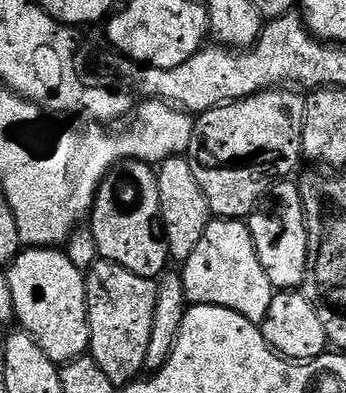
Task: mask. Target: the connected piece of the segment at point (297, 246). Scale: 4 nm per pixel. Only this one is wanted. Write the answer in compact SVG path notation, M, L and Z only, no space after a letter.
M293 180L278 182L276 194L278 206L270 214L250 214L247 225L259 256L259 264L263 264L263 272L267 272L267 280L271 280L278 291L297 292L304 287L307 272L307 224L301 194L297 191L297 182Z

